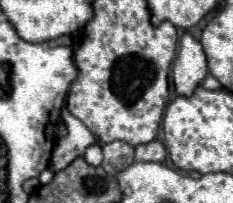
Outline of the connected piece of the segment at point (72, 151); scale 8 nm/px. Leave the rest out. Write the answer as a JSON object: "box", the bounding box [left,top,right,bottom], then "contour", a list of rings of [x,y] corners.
{"box":[50,108,98,173],"contour":[[[67,108],[62,109],[62,119],[66,127],[68,127],[68,135],[59,138],[52,153],[52,161],[50,161],[50,171],[58,173],[64,167],[68,167],[78,155],[84,153],[84,149],[92,143],[98,143],[98,139],[88,131],[88,127],[72,117],[72,113]]]}

